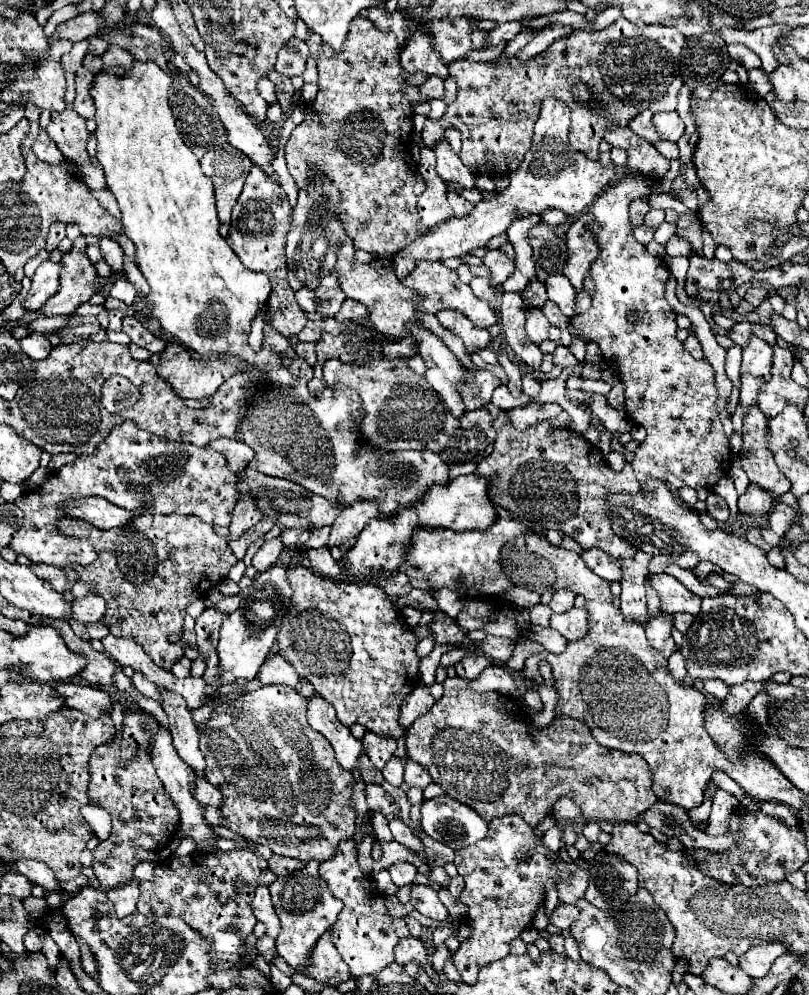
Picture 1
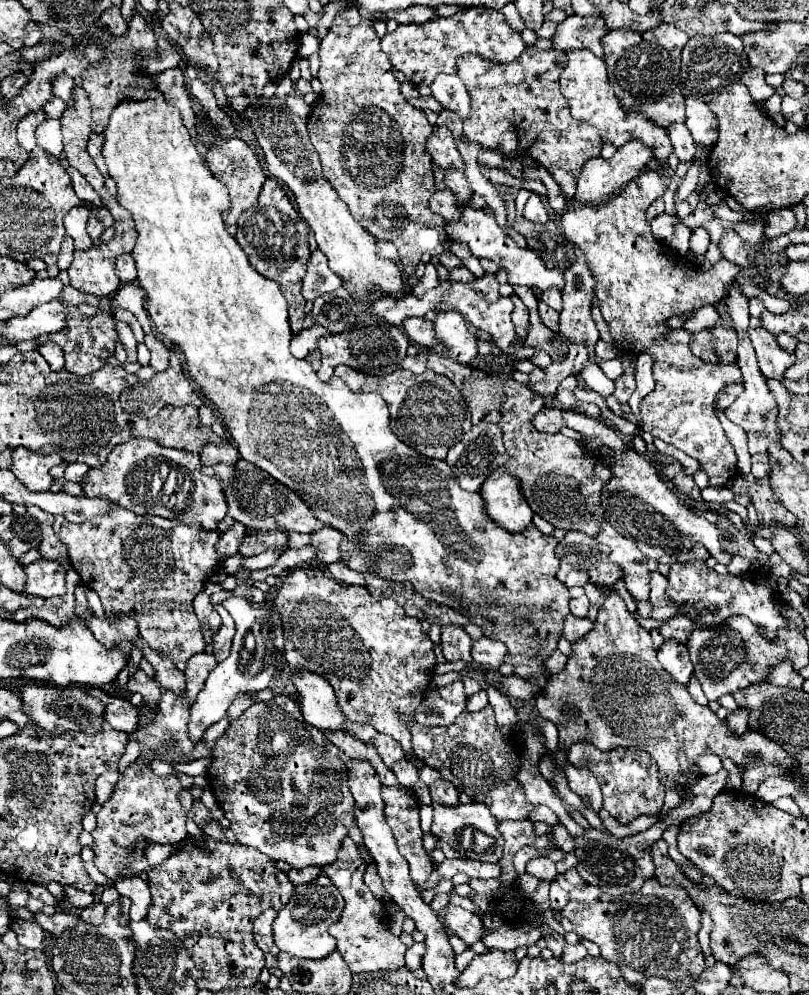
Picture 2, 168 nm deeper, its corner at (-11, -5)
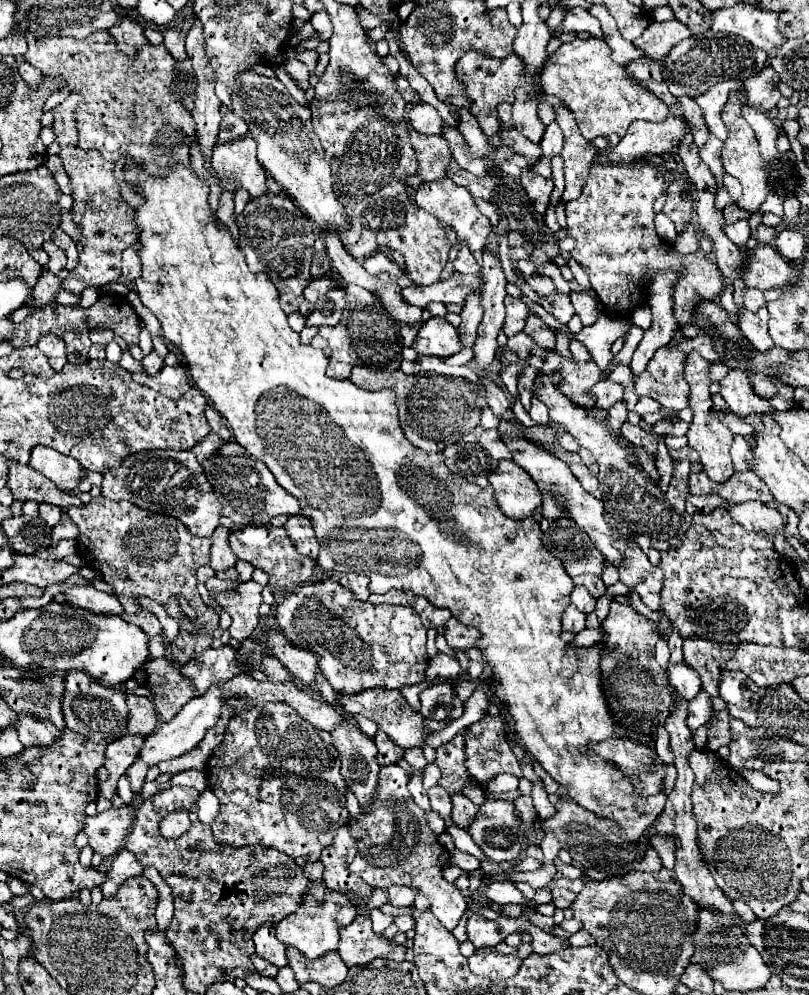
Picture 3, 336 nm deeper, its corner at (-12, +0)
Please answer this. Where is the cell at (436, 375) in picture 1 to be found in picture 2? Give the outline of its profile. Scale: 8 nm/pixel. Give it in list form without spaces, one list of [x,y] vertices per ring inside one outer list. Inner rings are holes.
[[[412,317],[412,319],[406,319],[406,321],[402,321],[402,327],[404,327],[404,331],[406,331],[406,335],[408,335],[408,339],[412,341],[412,343],[416,343],[416,345],[422,345],[422,347],[438,347],[438,349],[442,349],[442,345],[440,345],[440,341],[434,337],[434,325],[432,325],[432,321],[428,321],[426,317]]]

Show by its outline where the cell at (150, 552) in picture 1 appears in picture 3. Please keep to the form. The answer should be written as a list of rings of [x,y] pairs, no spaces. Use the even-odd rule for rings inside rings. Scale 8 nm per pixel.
[[[99,496],[83,508],[67,508],[67,514],[79,528],[75,546],[77,556],[87,568],[95,570],[103,582],[113,586],[115,596],[123,604],[125,612],[147,612],[139,602],[141,596],[159,602],[163,608],[167,608],[167,602],[171,598],[187,598],[189,606],[197,612],[197,620],[193,622],[195,634],[187,632],[183,626],[179,628],[179,634],[171,644],[171,658],[177,664],[187,664],[195,656],[195,652],[211,646],[213,632],[219,628],[219,616],[203,604],[195,588],[197,568],[209,564],[211,538],[193,536],[181,520],[135,508],[127,500],[113,502]]]

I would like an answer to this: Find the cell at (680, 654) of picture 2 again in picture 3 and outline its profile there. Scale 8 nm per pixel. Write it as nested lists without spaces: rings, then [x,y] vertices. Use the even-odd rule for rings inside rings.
[[[679,662],[679,664],[667,664],[667,672],[671,676],[671,686],[679,692],[681,698],[685,700],[693,700],[699,690],[701,690],[701,684],[699,684],[699,674],[685,662]]]

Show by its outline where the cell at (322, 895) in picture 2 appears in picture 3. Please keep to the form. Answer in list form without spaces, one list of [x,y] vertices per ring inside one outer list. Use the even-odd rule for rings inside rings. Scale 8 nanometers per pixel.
[[[315,880],[309,884],[309,888],[303,892],[301,896],[301,904],[299,908],[283,918],[275,930],[277,930],[277,938],[287,944],[287,946],[295,946],[305,958],[309,960],[317,960],[321,956],[325,956],[331,950],[337,950],[339,944],[339,930],[349,926],[351,920],[357,916],[355,906],[347,900],[347,896],[329,890],[323,886],[323,880]]]

